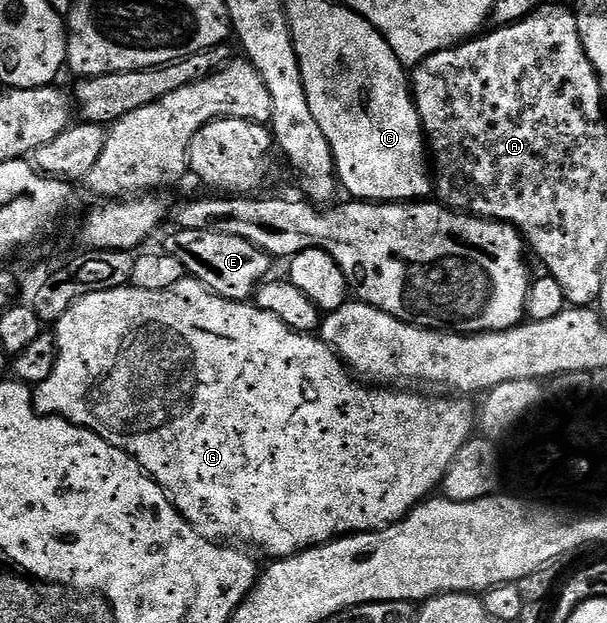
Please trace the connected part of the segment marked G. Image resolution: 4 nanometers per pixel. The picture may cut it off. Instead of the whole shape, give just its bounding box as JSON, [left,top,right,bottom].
[32,276,474,560]

